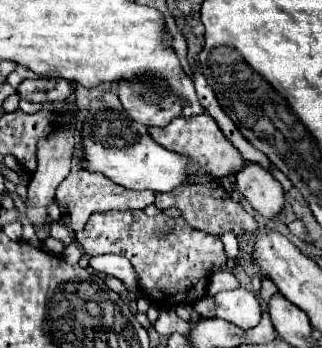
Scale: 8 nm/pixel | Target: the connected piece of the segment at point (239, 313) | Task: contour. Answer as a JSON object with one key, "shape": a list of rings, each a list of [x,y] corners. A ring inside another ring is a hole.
{"shape":[[[236,287],[230,291],[218,291],[214,295],[214,301],[216,301],[214,317],[226,319],[234,325],[242,325],[242,329],[254,327],[260,321],[260,315],[262,315],[260,303],[256,295],[246,291],[244,287]]]}

